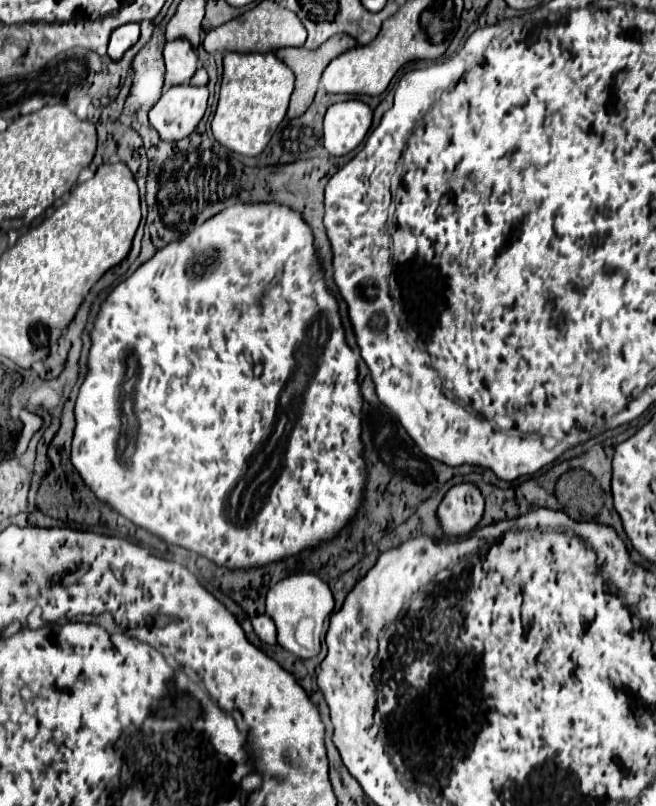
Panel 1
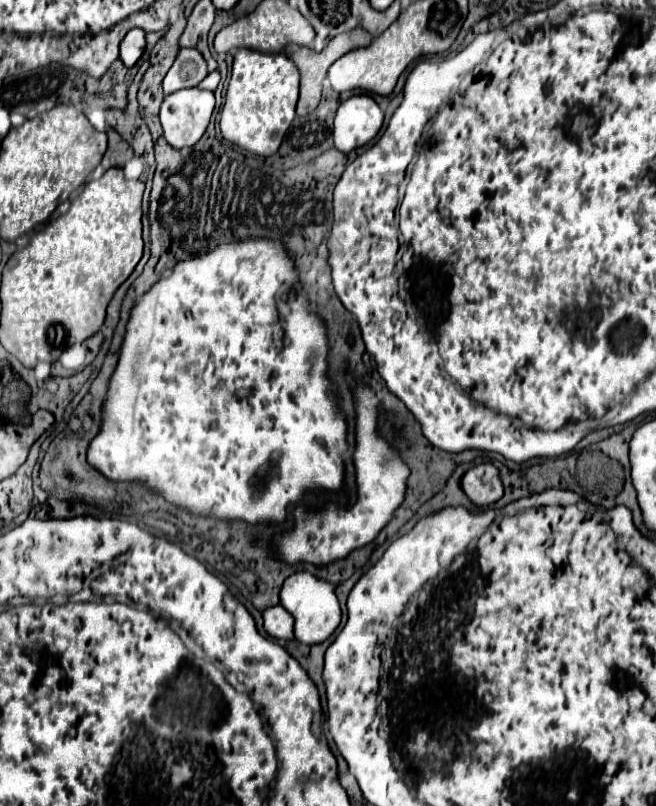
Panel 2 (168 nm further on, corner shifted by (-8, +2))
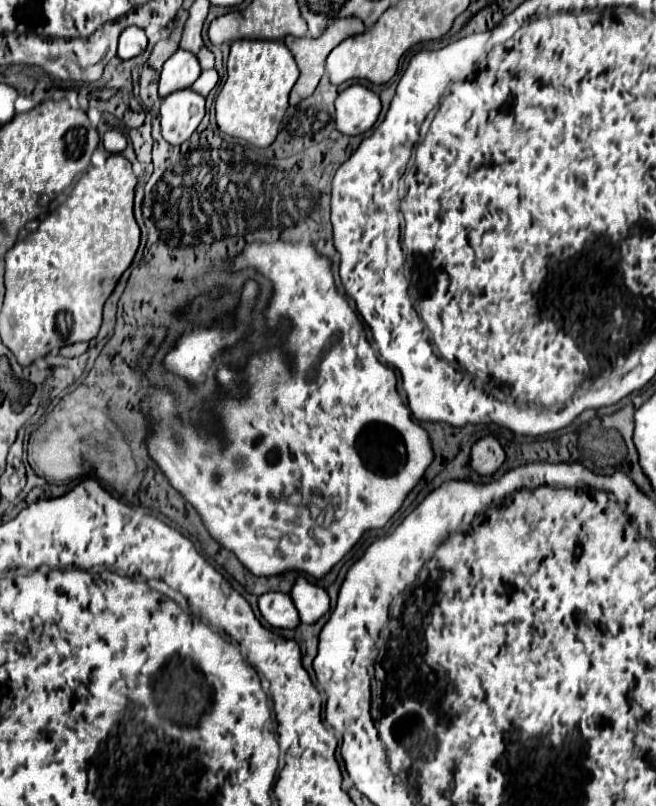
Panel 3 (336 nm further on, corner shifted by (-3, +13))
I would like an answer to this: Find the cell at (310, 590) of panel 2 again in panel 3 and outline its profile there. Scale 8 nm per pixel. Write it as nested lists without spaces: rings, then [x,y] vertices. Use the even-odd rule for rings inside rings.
[[[299,578],[291,590],[291,598],[295,608],[299,610],[301,622],[313,624],[317,622],[327,610],[329,610],[329,596],[327,592],[317,586],[307,582],[305,578]]]

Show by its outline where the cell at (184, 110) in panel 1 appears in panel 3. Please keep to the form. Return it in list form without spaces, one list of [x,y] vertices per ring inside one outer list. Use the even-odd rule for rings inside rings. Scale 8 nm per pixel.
[[[191,88],[173,92],[161,102],[161,134],[169,144],[179,146],[191,138],[203,116],[205,98],[201,94]]]

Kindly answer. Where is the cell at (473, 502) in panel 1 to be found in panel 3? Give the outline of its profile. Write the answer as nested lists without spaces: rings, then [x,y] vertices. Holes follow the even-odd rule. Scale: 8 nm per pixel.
[[[483,436],[471,448],[471,466],[479,474],[493,474],[505,460],[505,452],[495,436]]]

